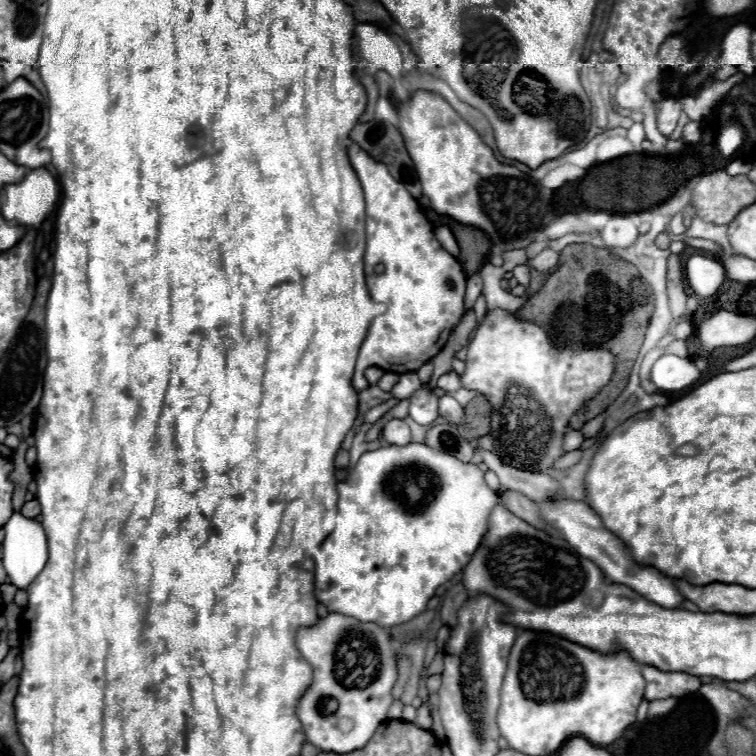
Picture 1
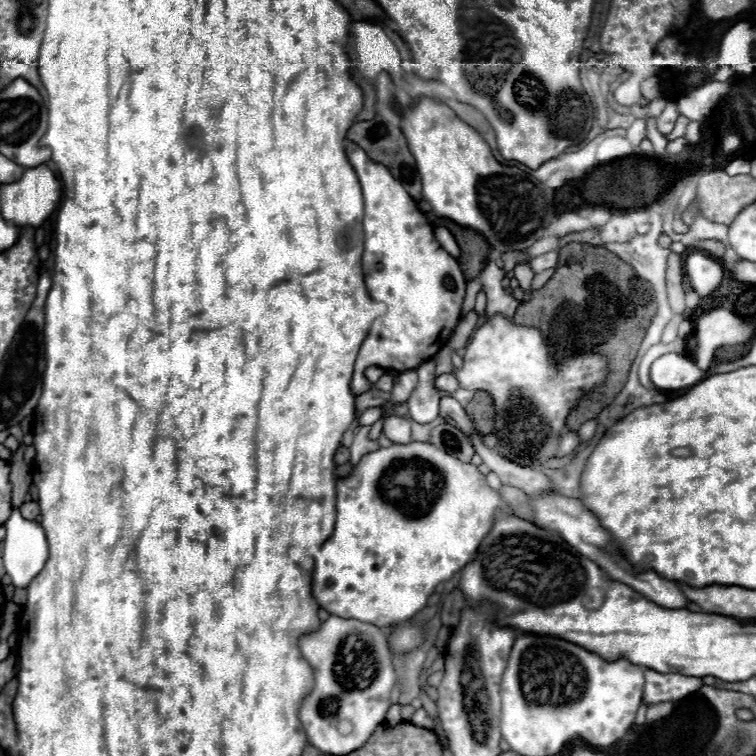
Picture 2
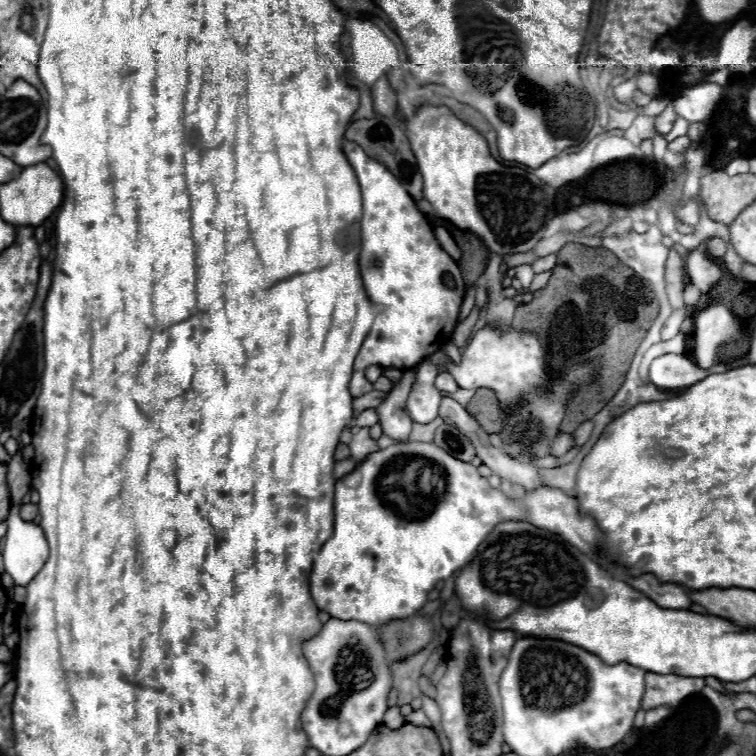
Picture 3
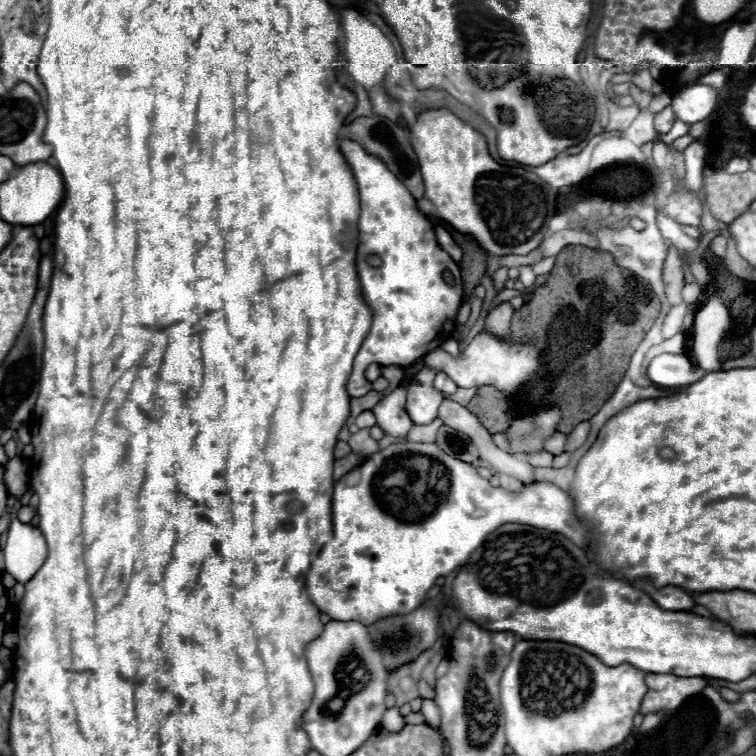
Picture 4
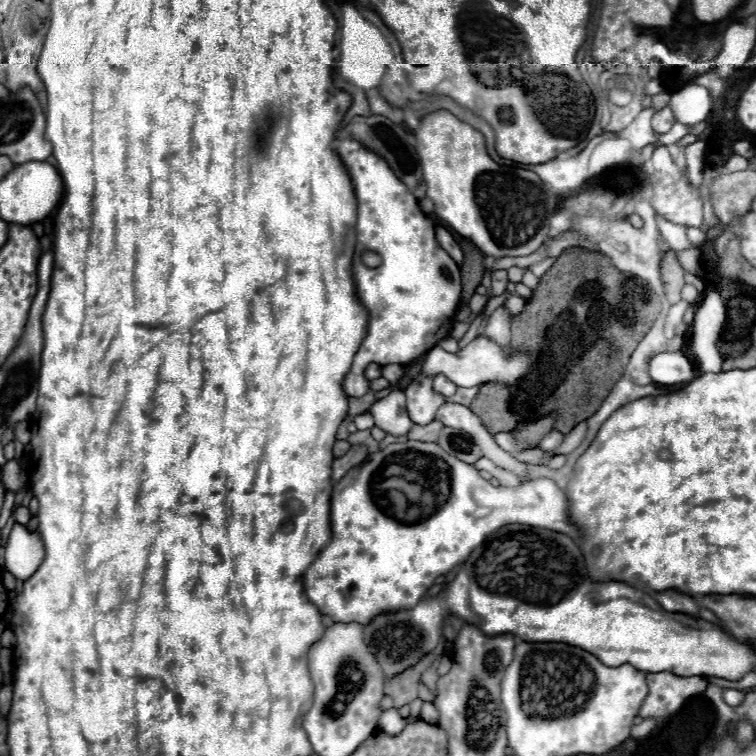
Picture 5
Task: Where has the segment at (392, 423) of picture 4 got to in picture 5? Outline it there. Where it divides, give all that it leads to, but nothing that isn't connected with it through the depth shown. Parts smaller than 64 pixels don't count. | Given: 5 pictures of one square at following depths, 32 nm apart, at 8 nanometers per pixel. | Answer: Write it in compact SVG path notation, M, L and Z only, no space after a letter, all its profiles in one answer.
M394 390L388 396L374 402L370 408L370 414L376 426L392 436L404 436L414 426L412 420L408 420L406 396L402 390Z

